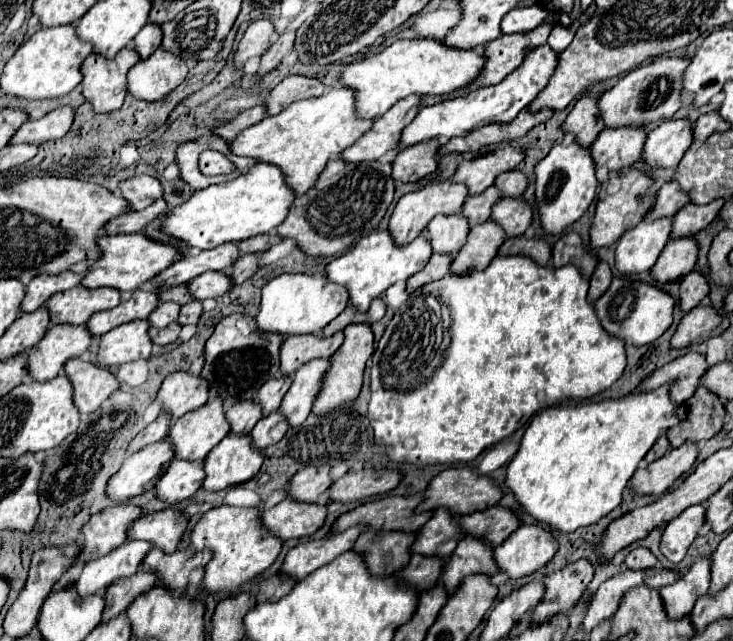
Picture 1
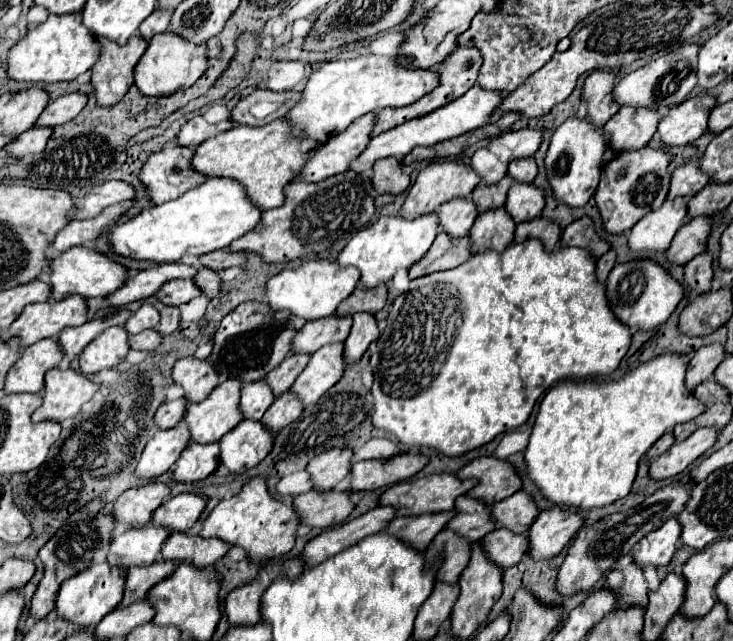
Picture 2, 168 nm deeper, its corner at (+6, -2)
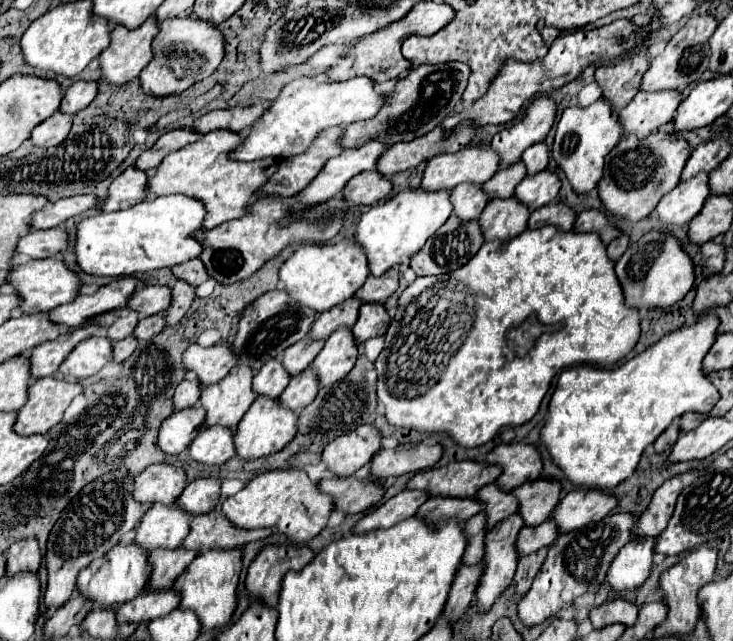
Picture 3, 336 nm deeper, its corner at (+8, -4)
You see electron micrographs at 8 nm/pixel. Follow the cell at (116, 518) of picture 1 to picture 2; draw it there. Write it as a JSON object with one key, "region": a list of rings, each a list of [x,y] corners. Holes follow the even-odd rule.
{"region":[[[150,483],[144,487],[128,489],[118,497],[112,507],[112,517],[116,523],[132,527],[142,527],[150,521],[154,509],[168,497],[170,489],[164,483]]]}

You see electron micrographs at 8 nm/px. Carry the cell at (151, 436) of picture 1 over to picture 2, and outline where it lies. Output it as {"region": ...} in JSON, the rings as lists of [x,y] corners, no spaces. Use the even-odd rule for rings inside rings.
{"region":[[[184,399],[162,403],[160,409],[154,415],[154,423],[156,423],[158,429],[172,429],[172,427],[178,425],[184,411],[186,411],[186,401]]]}

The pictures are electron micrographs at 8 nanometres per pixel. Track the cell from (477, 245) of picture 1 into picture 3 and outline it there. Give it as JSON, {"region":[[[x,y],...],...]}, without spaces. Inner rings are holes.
{"region":[[[516,197],[508,199],[490,199],[486,205],[486,211],[480,215],[480,227],[486,241],[498,239],[508,241],[516,235],[520,235],[528,227],[530,209],[522,205]]]}

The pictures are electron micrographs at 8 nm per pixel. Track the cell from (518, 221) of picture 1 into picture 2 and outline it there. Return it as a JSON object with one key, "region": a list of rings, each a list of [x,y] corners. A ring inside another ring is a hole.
{"region":[[[514,183],[506,195],[504,211],[518,223],[532,221],[544,209],[544,193],[530,183]]]}

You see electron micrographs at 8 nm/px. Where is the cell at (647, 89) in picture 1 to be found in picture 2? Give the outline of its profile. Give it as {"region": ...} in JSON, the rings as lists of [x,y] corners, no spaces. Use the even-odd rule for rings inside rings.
{"region":[[[686,43],[680,49],[620,77],[620,81],[616,81],[612,89],[612,99],[620,107],[656,109],[662,101],[664,101],[664,107],[674,107],[682,103],[686,95],[696,87],[696,61],[698,61],[698,45]]]}

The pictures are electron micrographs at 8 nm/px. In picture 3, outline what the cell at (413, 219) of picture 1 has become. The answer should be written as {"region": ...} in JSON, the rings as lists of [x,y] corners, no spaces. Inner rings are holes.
{"region":[[[474,145],[464,147],[452,155],[436,155],[428,161],[422,187],[436,189],[454,189],[458,183],[486,183],[500,167],[500,155],[490,149],[490,145]]]}

